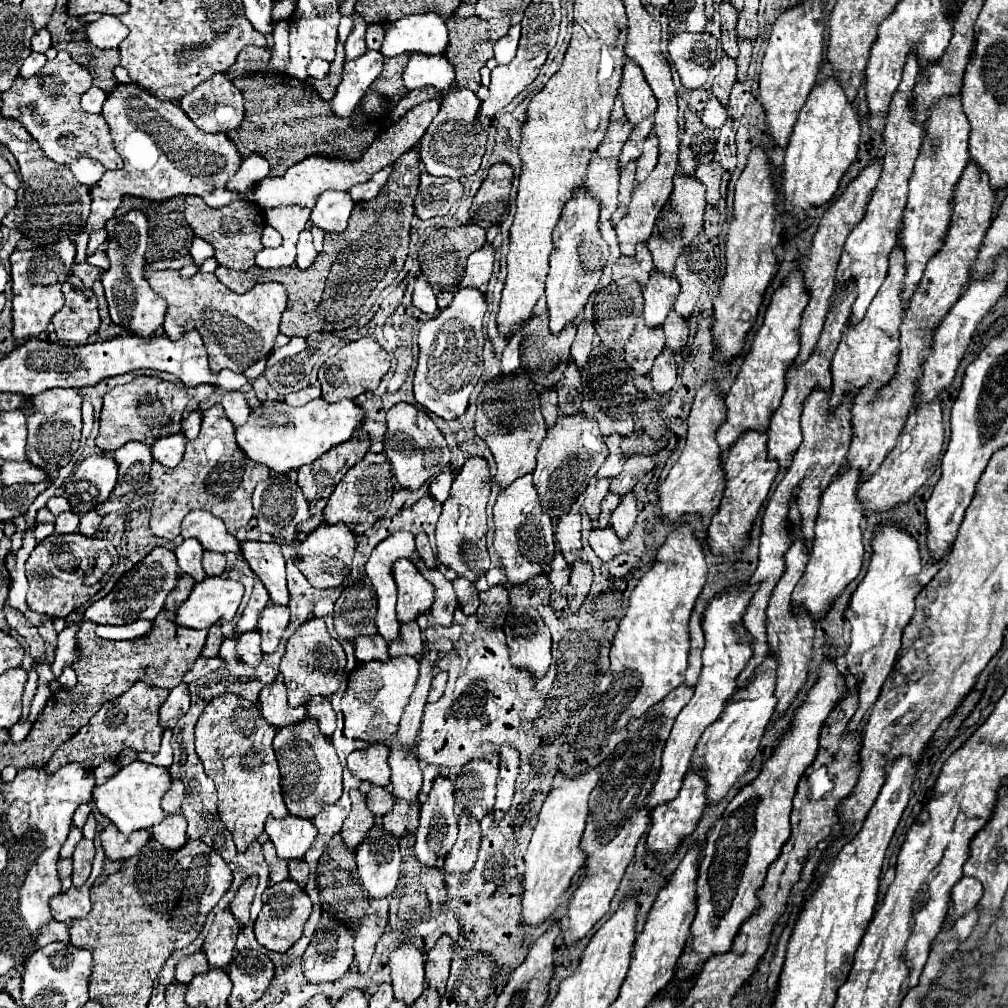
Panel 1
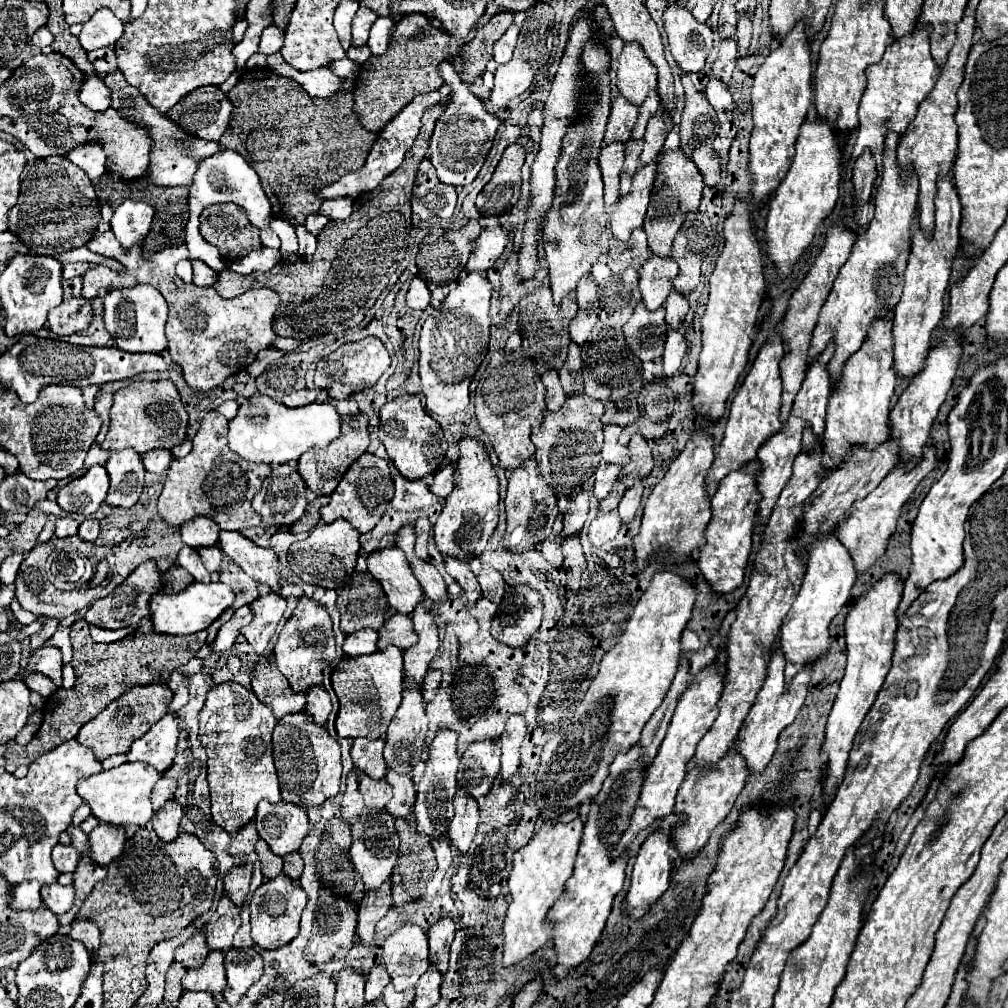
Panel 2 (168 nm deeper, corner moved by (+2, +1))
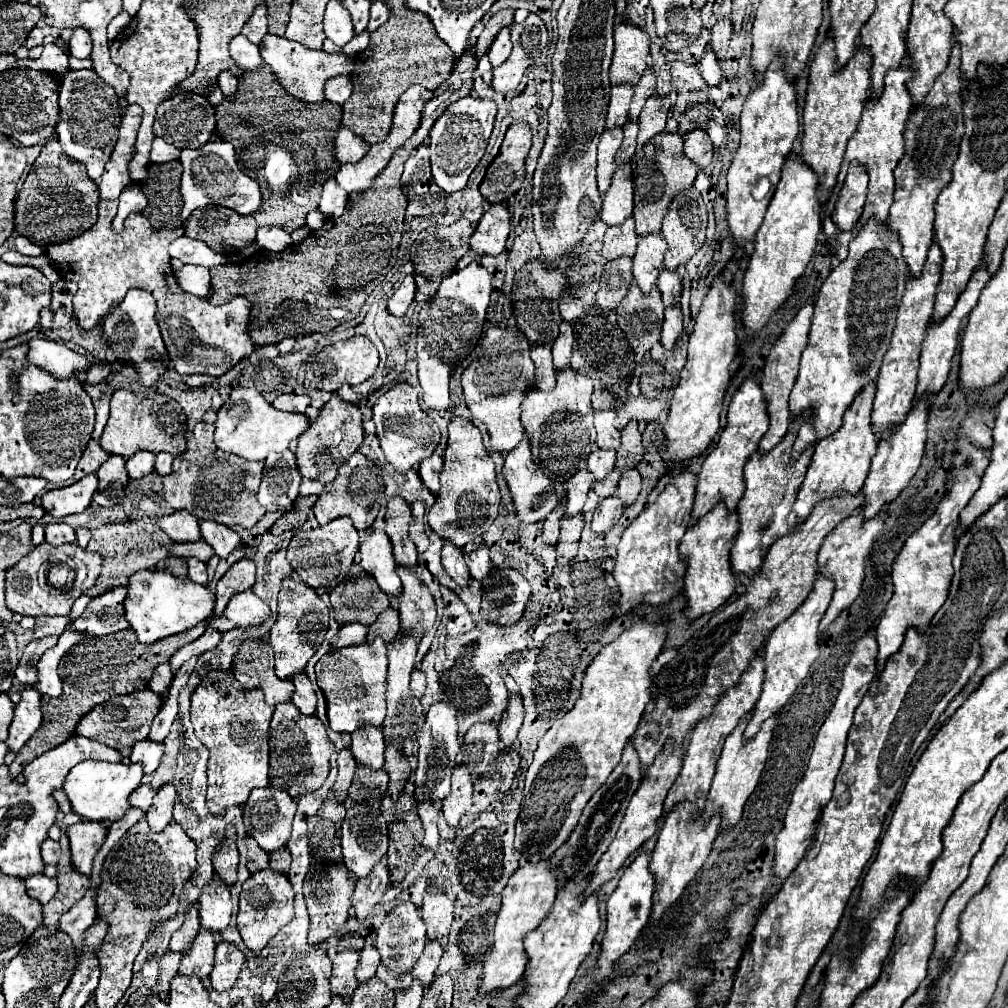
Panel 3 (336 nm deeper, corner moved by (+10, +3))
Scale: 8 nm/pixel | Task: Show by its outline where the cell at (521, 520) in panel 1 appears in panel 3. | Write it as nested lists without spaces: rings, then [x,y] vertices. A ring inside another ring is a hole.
[[[524,438],[514,450],[508,452],[508,456],[506,456],[506,460],[504,460],[504,470],[502,470],[502,474],[504,474],[504,480],[508,482],[510,492],[512,492],[518,520],[522,520],[522,522],[538,522],[538,520],[544,520],[544,518],[554,510],[558,498],[556,498],[552,480],[550,480],[550,478],[538,468],[538,464],[532,460],[528,438]]]

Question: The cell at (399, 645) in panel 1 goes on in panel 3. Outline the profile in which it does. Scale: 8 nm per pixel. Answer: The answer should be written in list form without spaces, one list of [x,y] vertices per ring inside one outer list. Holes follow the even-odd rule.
[[[386,608],[368,628],[368,642],[372,642],[376,636],[382,636],[384,642],[388,644],[396,638],[398,632],[400,632],[400,614],[396,608]]]

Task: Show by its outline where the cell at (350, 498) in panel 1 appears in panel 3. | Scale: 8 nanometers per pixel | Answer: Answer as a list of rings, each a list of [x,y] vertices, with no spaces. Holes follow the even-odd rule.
[[[356,452],[348,460],[344,460],[344,464],[338,468],[338,476],[330,484],[324,486],[312,510],[314,510],[318,524],[328,524],[334,518],[348,516],[352,518],[354,526],[362,532],[370,528],[372,522],[376,520],[382,508],[382,498],[384,498],[384,480],[382,480],[380,468],[374,462],[370,462],[364,454]]]

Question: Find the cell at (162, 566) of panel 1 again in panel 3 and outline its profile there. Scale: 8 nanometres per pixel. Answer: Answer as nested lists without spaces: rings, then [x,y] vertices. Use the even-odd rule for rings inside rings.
[[[114,588],[90,600],[86,610],[72,622],[76,632],[86,636],[104,636],[118,630],[128,628],[128,620],[124,620],[124,596],[126,588]]]

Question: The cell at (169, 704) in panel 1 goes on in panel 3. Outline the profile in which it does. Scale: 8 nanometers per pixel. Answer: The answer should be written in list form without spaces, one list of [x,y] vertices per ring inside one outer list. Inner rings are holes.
[[[142,740],[138,742],[134,748],[132,748],[132,754],[130,754],[130,762],[140,762],[144,766],[144,772],[146,774],[152,774],[160,760],[162,760],[162,754],[164,754],[164,744],[156,744],[152,740]]]

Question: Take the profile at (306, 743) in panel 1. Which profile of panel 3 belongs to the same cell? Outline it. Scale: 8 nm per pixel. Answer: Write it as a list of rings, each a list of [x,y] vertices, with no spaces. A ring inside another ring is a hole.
[[[292,702],[276,704],[270,722],[270,784],[286,790],[294,800],[322,786],[330,772],[330,756],[334,744],[326,736],[326,728],[318,716],[304,716]]]

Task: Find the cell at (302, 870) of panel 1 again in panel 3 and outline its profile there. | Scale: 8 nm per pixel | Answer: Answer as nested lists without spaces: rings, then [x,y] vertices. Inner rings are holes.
[[[286,846],[270,852],[270,868],[276,870],[276,872],[282,872],[282,874],[288,874],[288,870],[290,870],[290,850]]]

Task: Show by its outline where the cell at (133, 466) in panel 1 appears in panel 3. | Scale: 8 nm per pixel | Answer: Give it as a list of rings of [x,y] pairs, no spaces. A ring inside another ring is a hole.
[[[110,456],[96,472],[100,484],[92,498],[94,504],[112,508],[124,498],[124,490],[128,486],[128,474],[126,474],[126,460],[122,456]]]

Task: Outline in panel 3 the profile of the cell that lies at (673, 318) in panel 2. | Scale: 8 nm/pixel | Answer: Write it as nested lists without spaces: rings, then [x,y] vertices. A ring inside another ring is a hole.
[[[662,270],[660,276],[658,276],[658,288],[662,292],[662,300],[666,306],[672,306],[672,304],[678,304],[680,300],[680,292],[682,292],[682,280],[678,276],[678,272],[672,272],[672,270]]]

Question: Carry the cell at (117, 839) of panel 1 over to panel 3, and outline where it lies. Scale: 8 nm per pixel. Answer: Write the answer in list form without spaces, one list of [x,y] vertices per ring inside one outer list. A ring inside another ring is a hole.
[[[78,822],[66,830],[72,850],[72,866],[76,872],[90,876],[92,860],[96,852],[102,848],[106,832],[108,830],[104,822]]]

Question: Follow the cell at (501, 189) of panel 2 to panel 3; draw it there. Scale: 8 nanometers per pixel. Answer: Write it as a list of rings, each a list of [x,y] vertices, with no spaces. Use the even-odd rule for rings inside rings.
[[[516,120],[500,146],[500,154],[488,166],[486,176],[480,184],[482,196],[490,202],[506,202],[516,194],[526,176],[526,156],[532,146],[532,130],[526,120]]]

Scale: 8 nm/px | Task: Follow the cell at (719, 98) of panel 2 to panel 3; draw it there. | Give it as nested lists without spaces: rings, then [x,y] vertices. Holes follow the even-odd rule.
[[[706,46],[704,54],[702,54],[702,60],[700,60],[700,74],[702,74],[702,78],[704,78],[710,86],[718,86],[720,80],[722,80],[722,70],[720,70],[718,58],[716,58],[716,54],[712,52],[710,46]]]

